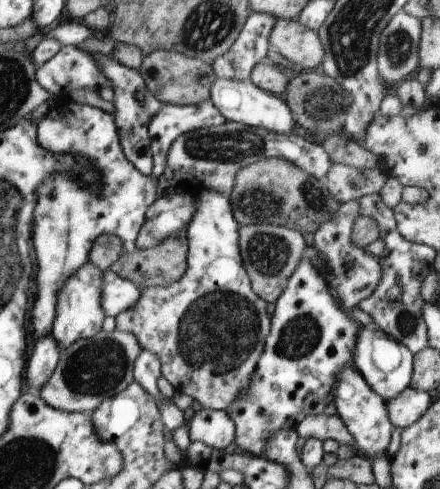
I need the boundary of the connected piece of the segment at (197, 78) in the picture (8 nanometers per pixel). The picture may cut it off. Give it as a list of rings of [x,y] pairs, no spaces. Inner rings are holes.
[[[159,48],[153,54],[143,57],[138,71],[150,95],[160,104],[196,106],[209,100],[209,91],[216,77],[210,67],[200,59]]]

